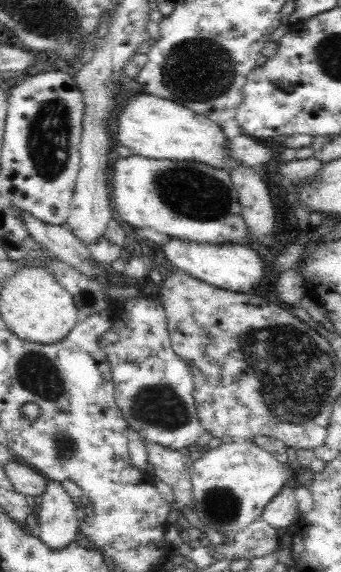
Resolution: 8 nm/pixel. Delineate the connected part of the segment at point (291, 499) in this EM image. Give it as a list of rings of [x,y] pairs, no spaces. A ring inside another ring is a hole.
[[[289,484],[265,506],[261,518],[274,530],[287,528],[296,521],[298,510],[293,485]]]

